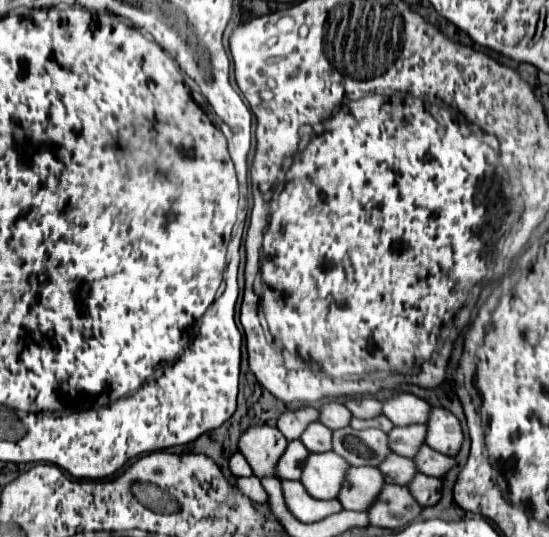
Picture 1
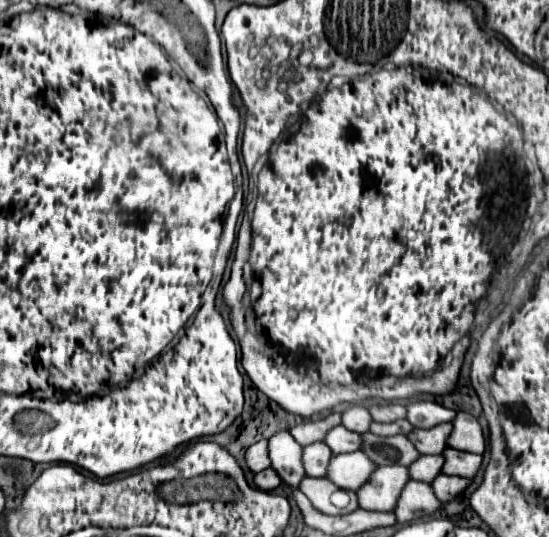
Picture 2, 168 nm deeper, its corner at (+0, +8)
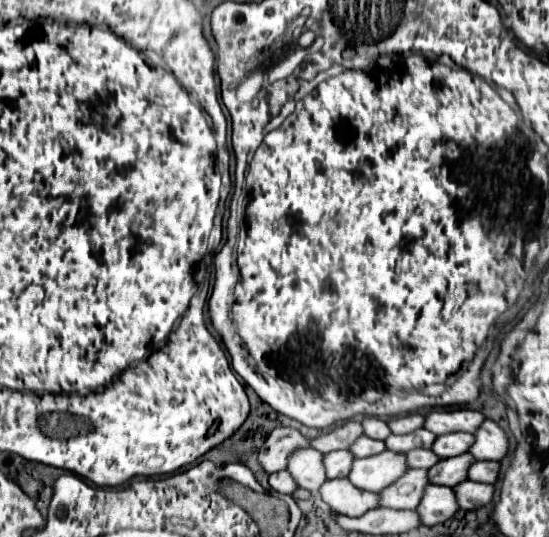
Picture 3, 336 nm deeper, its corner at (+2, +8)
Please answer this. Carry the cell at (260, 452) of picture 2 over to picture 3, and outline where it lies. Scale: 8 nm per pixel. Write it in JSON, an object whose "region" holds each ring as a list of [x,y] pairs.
{"region":[[[276,428],[264,442],[258,460],[262,468],[272,474],[288,468],[288,458],[300,448],[310,448],[310,438],[300,434],[296,428]]]}

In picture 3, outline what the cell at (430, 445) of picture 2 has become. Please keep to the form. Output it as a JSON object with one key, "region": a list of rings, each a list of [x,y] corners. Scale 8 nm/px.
{"region":[[[454,432],[454,434],[444,434],[436,438],[436,444],[432,446],[432,452],[436,452],[442,458],[450,458],[450,456],[460,456],[464,452],[468,452],[474,444],[474,436],[468,432]]]}

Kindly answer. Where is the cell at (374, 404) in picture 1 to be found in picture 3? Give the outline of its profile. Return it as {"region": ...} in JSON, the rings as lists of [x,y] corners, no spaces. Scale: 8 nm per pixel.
{"region":[[[414,412],[414,414],[402,416],[402,418],[388,420],[388,426],[392,428],[394,434],[410,434],[410,432],[414,432],[414,430],[418,430],[418,428],[424,428],[424,422],[426,422],[424,414]]]}

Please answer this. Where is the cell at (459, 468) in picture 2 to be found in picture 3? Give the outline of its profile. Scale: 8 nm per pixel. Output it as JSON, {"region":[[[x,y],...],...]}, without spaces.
{"region":[[[478,462],[472,464],[468,470],[468,478],[474,482],[486,482],[486,484],[496,484],[500,474],[500,462]]]}

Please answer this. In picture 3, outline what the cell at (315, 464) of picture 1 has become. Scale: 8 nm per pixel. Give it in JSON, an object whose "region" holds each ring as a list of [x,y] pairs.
{"region":[[[382,452],[370,458],[358,458],[354,460],[352,472],[348,474],[348,480],[356,484],[358,488],[380,492],[394,484],[400,476],[404,476],[408,470],[408,462],[404,454],[396,452]]]}

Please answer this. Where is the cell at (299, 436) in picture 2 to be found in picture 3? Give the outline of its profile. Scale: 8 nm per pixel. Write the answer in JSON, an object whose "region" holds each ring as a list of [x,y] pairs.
{"region":[[[348,422],[340,428],[334,428],[328,434],[322,434],[312,440],[312,448],[320,450],[322,454],[334,452],[334,450],[346,450],[350,448],[360,436],[364,436],[364,428],[360,422]]]}

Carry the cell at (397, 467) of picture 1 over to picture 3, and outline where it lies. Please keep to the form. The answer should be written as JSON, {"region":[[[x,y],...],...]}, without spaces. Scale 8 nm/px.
{"region":[[[462,454],[454,458],[444,458],[436,468],[430,468],[430,480],[432,484],[442,484],[442,486],[456,486],[464,480],[468,480],[468,468],[474,464],[474,456]]]}

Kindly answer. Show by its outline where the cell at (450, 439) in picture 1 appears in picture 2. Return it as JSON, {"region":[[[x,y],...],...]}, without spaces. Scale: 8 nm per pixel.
{"region":[[[456,412],[456,418],[452,420],[452,432],[446,438],[446,442],[450,448],[476,452],[476,454],[482,454],[486,446],[482,426],[472,414],[466,412]]]}

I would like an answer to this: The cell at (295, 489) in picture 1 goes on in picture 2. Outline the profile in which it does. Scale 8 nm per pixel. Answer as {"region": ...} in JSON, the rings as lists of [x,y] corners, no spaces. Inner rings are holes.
{"region":[[[304,476],[298,488],[308,496],[308,500],[314,504],[314,508],[316,508],[318,512],[322,512],[322,514],[336,516],[336,514],[348,514],[348,512],[352,512],[354,508],[358,508],[356,498],[352,498],[352,502],[350,502],[350,491],[330,484],[330,480],[326,480],[326,478],[310,478],[310,476]],[[339,490],[343,490],[344,493],[346,492],[349,498],[344,499],[340,506],[336,506],[331,502],[331,497]]]}

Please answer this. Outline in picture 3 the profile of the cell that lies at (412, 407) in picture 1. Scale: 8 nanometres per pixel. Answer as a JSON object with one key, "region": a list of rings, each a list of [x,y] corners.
{"region":[[[434,410],[426,414],[426,428],[430,432],[450,434],[450,432],[476,432],[486,416],[478,410]]]}

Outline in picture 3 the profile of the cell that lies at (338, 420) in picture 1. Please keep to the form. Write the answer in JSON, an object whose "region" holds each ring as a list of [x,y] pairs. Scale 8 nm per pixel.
{"region":[[[364,418],[362,426],[366,430],[366,436],[370,436],[374,440],[386,440],[392,434],[388,424],[384,420],[378,420],[378,418]]]}

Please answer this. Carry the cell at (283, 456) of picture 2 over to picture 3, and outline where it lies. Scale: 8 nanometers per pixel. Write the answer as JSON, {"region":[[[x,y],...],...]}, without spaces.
{"region":[[[314,448],[292,454],[292,460],[288,460],[288,472],[294,476],[300,488],[316,492],[326,482],[326,470],[322,458],[324,454],[320,454]]]}

